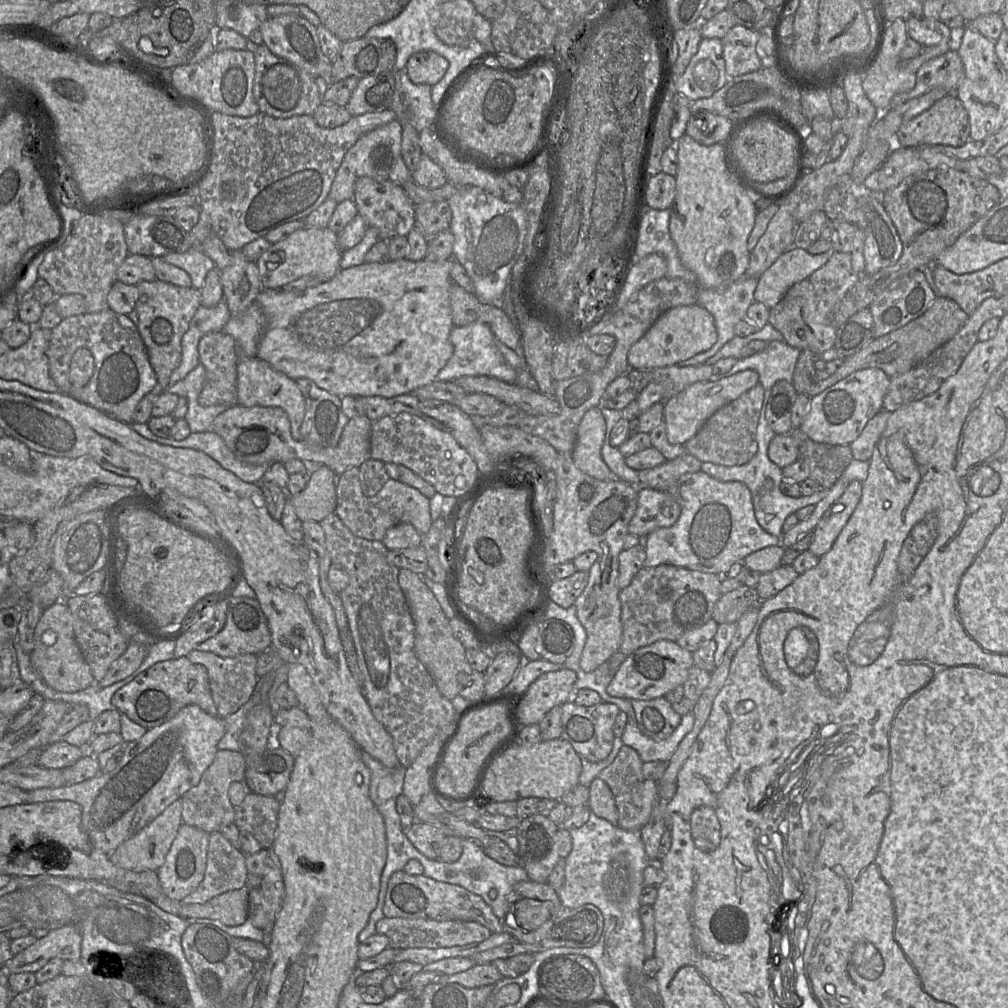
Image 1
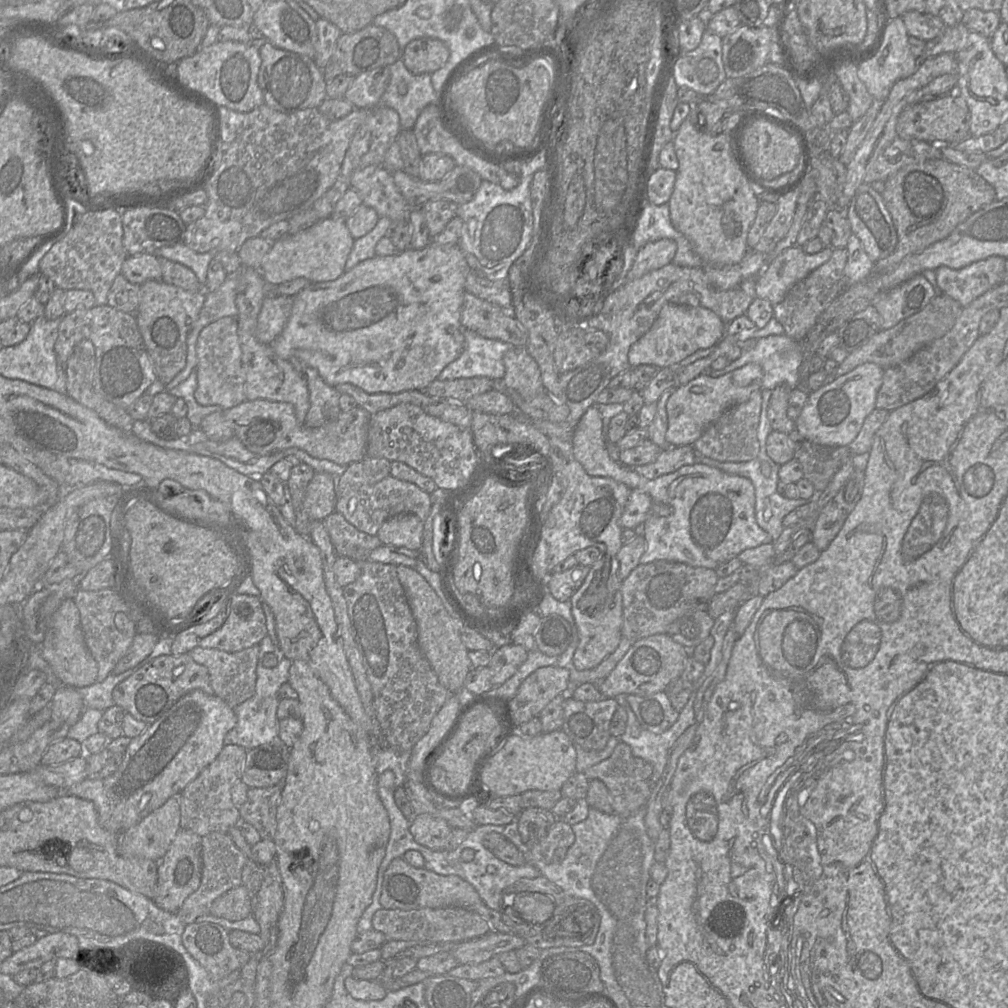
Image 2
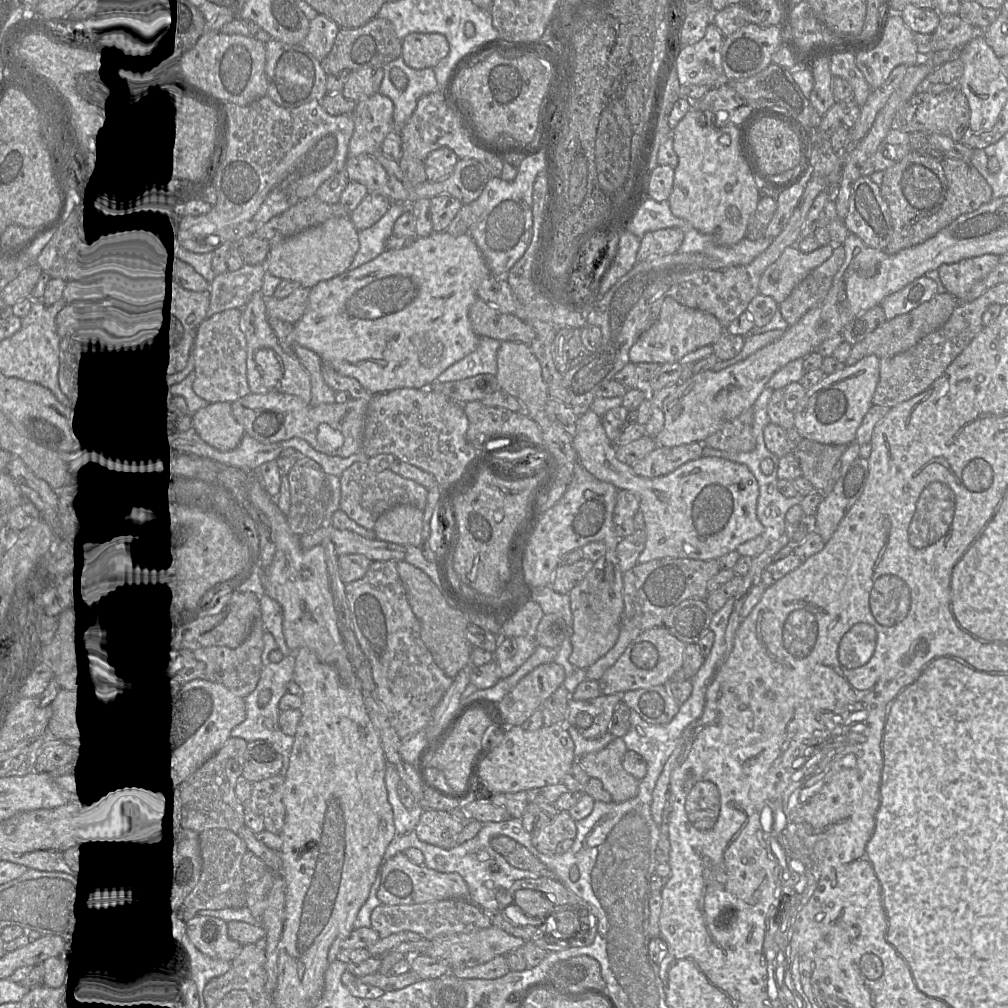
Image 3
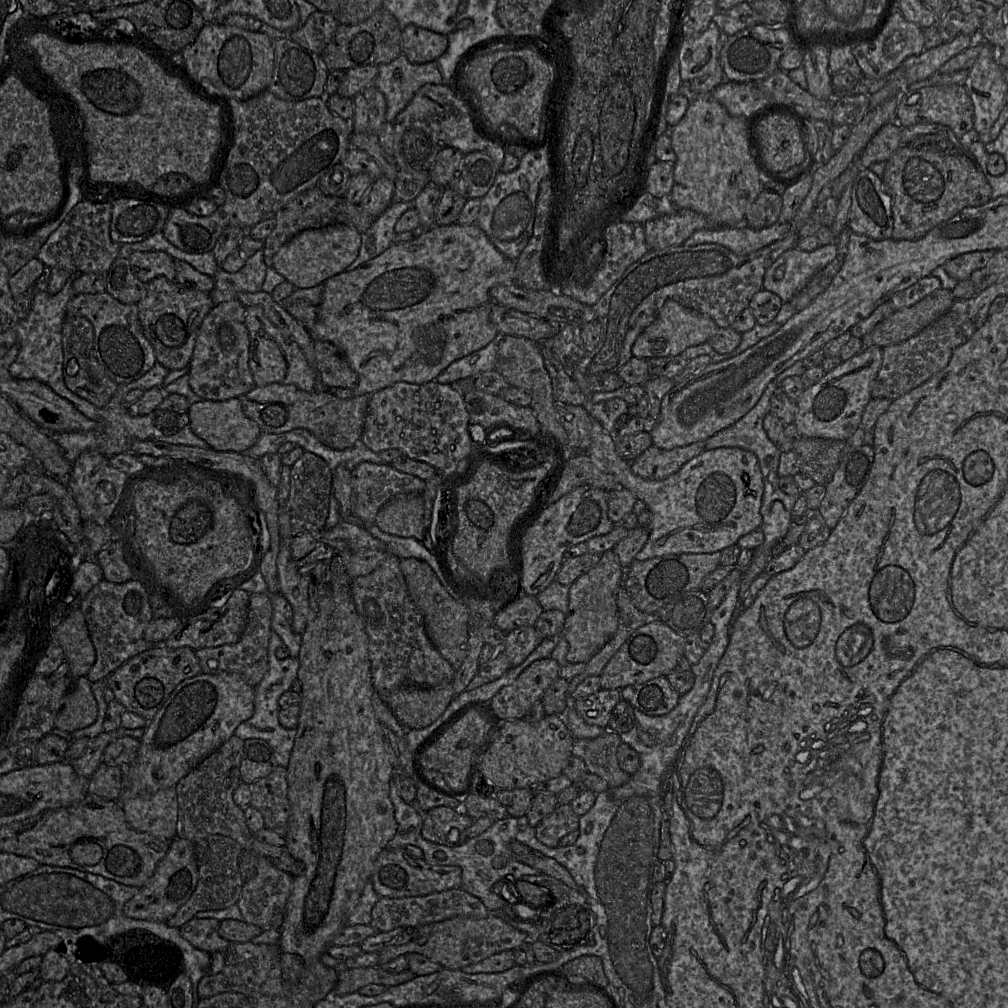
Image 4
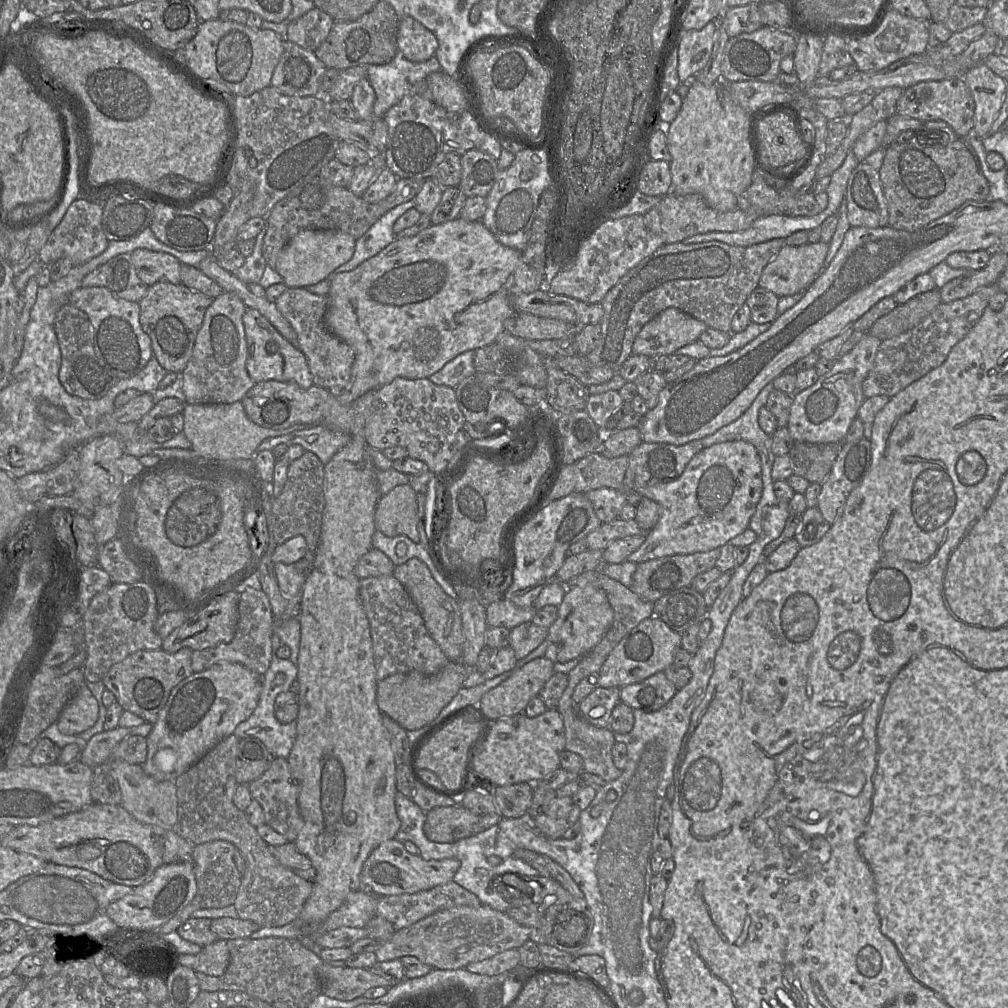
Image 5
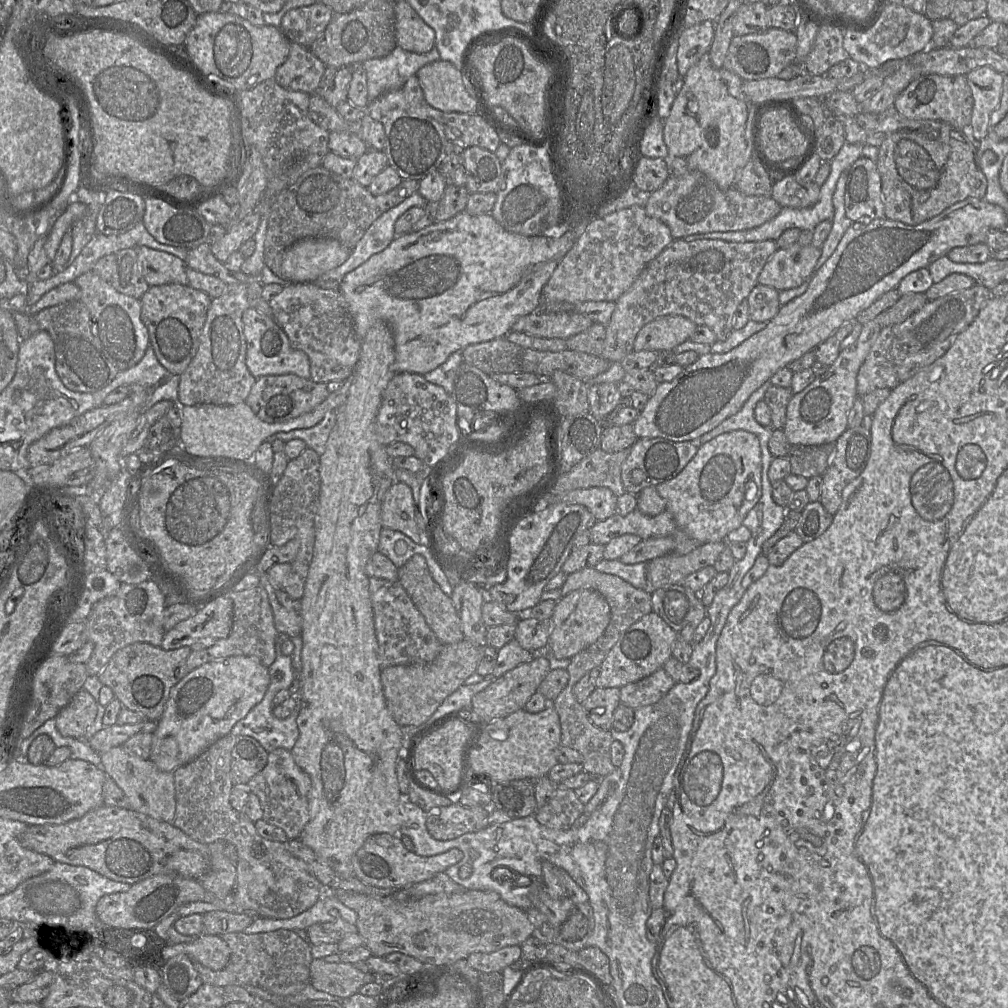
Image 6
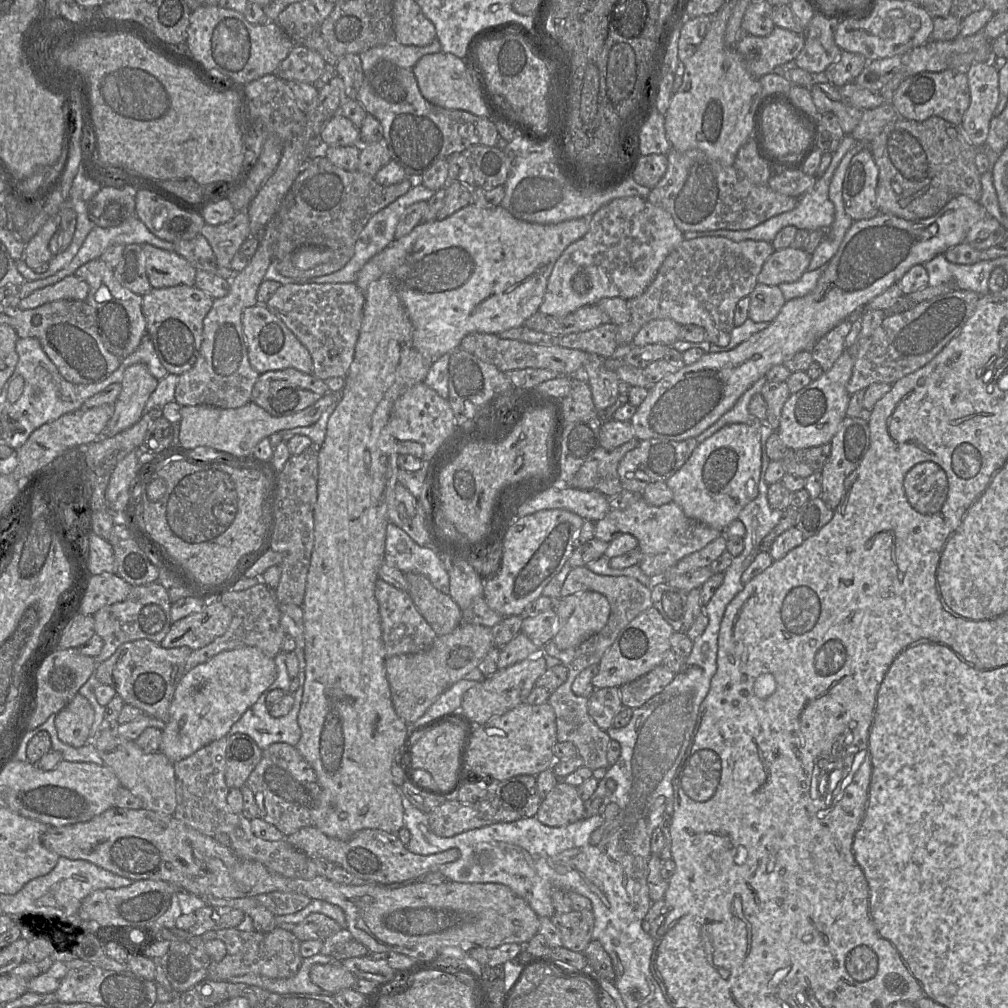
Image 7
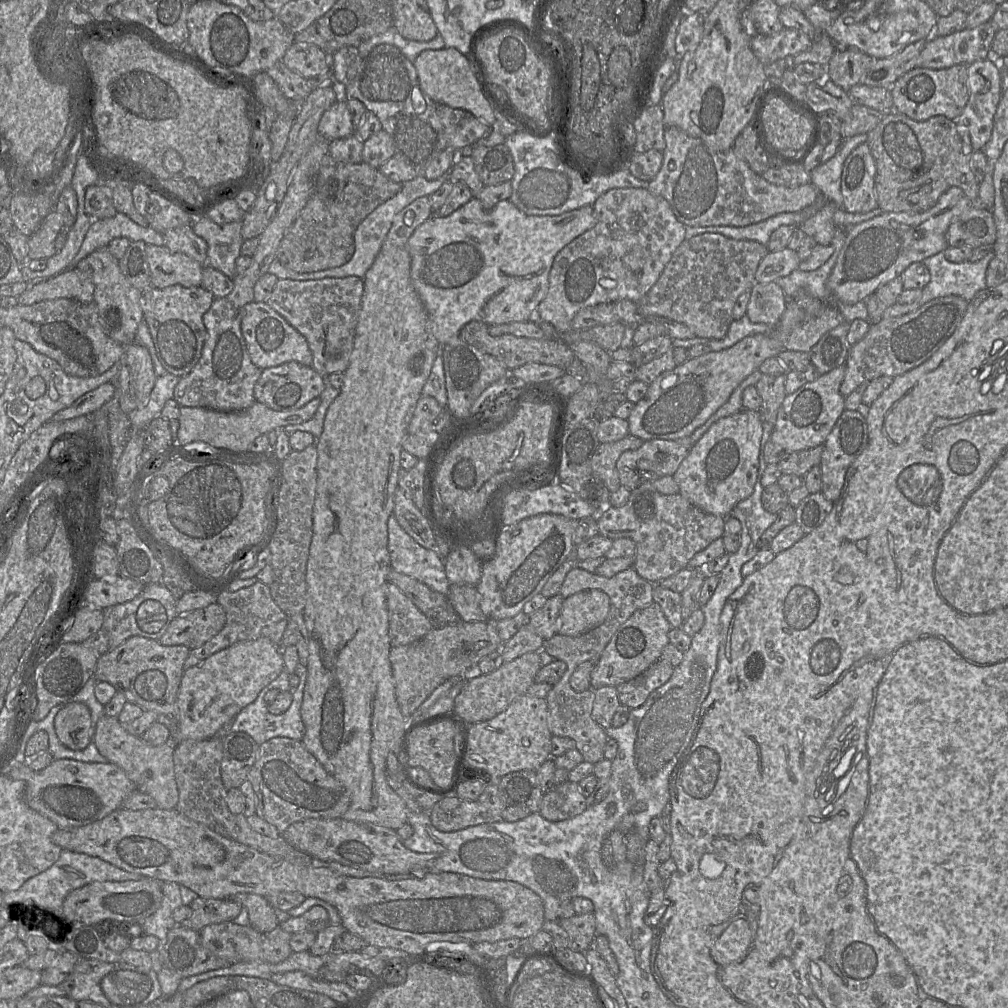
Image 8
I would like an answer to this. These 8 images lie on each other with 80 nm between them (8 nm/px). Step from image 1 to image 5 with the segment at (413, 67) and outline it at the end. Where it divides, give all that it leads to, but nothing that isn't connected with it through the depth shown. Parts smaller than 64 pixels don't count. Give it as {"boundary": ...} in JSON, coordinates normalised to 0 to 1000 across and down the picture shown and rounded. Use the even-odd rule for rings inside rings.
{"boundary":[[[407,16],[396,20],[394,45],[401,57],[409,62],[426,60],[436,46],[433,36]]]}

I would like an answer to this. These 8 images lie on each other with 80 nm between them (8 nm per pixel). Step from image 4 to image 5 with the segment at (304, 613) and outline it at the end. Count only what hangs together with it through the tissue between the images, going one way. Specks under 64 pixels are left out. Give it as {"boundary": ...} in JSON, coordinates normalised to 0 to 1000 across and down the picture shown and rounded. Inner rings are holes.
{"boundary":[[[303,553],[290,560],[276,558],[272,560],[272,568],[280,590],[288,597],[298,597],[304,574],[310,559]]]}

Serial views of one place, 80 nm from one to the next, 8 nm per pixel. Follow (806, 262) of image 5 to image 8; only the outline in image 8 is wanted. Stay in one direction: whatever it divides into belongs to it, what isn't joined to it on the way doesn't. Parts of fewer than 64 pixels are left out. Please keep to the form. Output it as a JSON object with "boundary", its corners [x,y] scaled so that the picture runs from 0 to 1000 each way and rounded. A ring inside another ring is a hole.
{"boundary":[[[783,246],[763,250],[752,263],[749,279],[752,281],[769,280],[772,276],[781,274],[792,267],[794,260],[791,250]]]}

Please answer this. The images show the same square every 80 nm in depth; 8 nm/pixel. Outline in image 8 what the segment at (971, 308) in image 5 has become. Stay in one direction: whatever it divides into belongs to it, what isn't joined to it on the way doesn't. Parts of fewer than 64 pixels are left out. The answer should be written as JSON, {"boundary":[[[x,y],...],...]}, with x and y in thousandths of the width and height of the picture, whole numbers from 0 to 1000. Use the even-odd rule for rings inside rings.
{"boundary":[[[940,293],[928,296],[906,310],[864,321],[859,332],[843,344],[833,390],[839,394],[857,379],[875,373],[889,374],[921,357],[946,330],[960,302],[952,294]]]}

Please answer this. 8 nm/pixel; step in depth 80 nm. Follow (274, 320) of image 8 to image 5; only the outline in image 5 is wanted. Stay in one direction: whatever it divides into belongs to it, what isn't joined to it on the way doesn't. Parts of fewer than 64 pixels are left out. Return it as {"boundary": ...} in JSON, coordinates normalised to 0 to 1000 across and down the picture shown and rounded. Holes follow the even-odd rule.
{"boundary":[[[246,306],[241,313],[241,320],[245,337],[244,367],[253,380],[265,377],[291,378],[300,385],[312,381],[303,352],[284,337],[256,308]]]}

